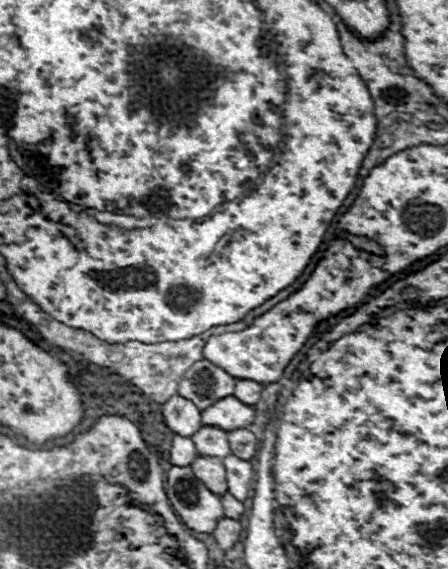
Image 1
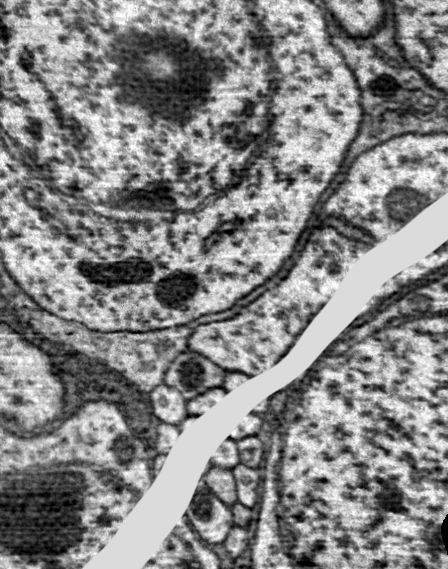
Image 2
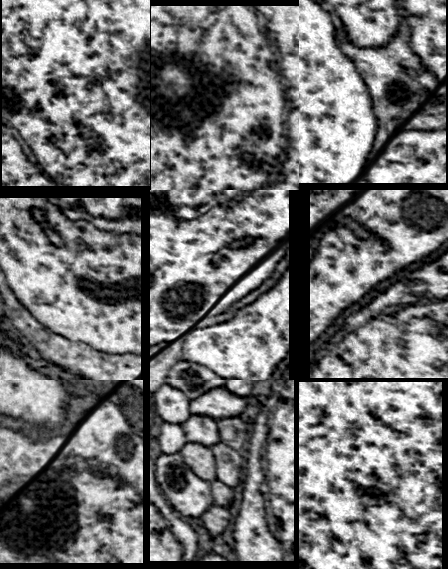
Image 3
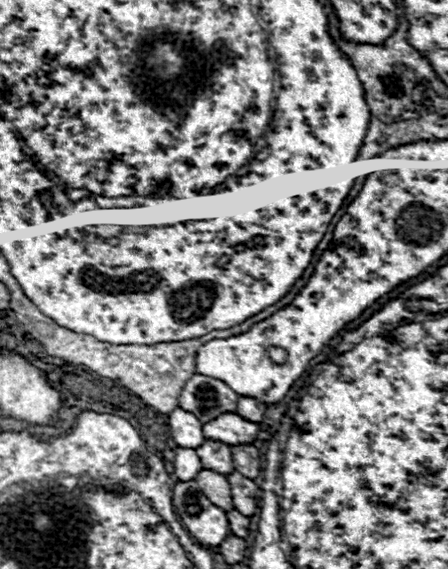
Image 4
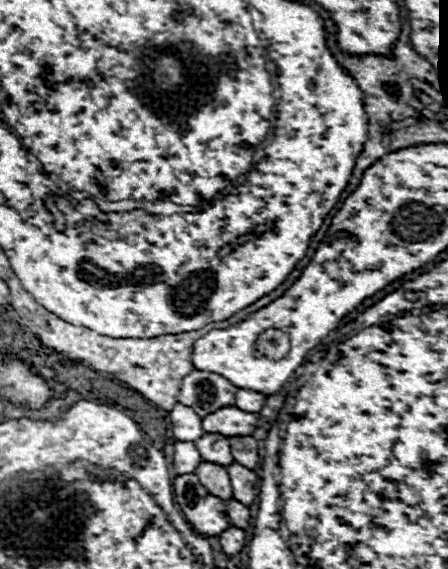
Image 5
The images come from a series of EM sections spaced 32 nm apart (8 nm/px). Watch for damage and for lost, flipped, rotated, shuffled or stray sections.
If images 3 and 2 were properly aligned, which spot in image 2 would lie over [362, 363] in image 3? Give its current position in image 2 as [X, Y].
[362, 375]

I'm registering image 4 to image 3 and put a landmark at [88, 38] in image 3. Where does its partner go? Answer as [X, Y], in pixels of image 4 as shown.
[81, 28]

